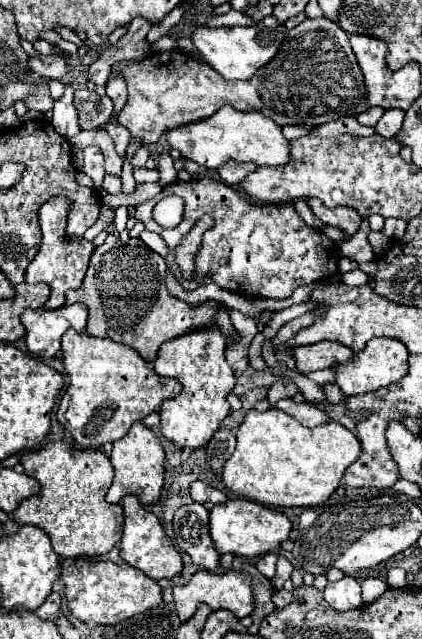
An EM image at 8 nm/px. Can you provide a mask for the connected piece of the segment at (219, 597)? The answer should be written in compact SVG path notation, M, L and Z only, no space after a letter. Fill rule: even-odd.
M199 570L187 586L175 586L173 588L173 598L175 598L175 608L177 608L181 622L189 620L197 612L197 606L201 602L205 602L211 610L221 610L221 608L231 610L237 618L249 616L255 608L253 592L251 592L251 576L245 572L235 572L235 570L227 570L221 574Z

